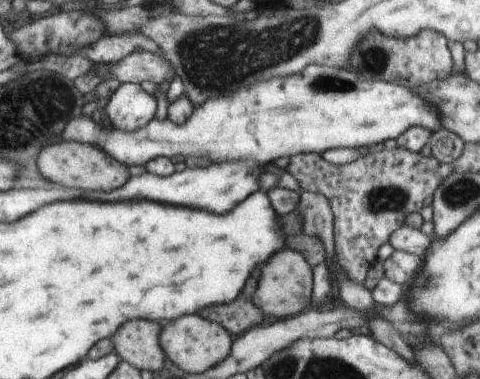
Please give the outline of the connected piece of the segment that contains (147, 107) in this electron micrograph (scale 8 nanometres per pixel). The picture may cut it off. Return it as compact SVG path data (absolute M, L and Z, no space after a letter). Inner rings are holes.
M122 83L105 106L108 123L116 129L141 129L155 118L156 99L138 83Z

